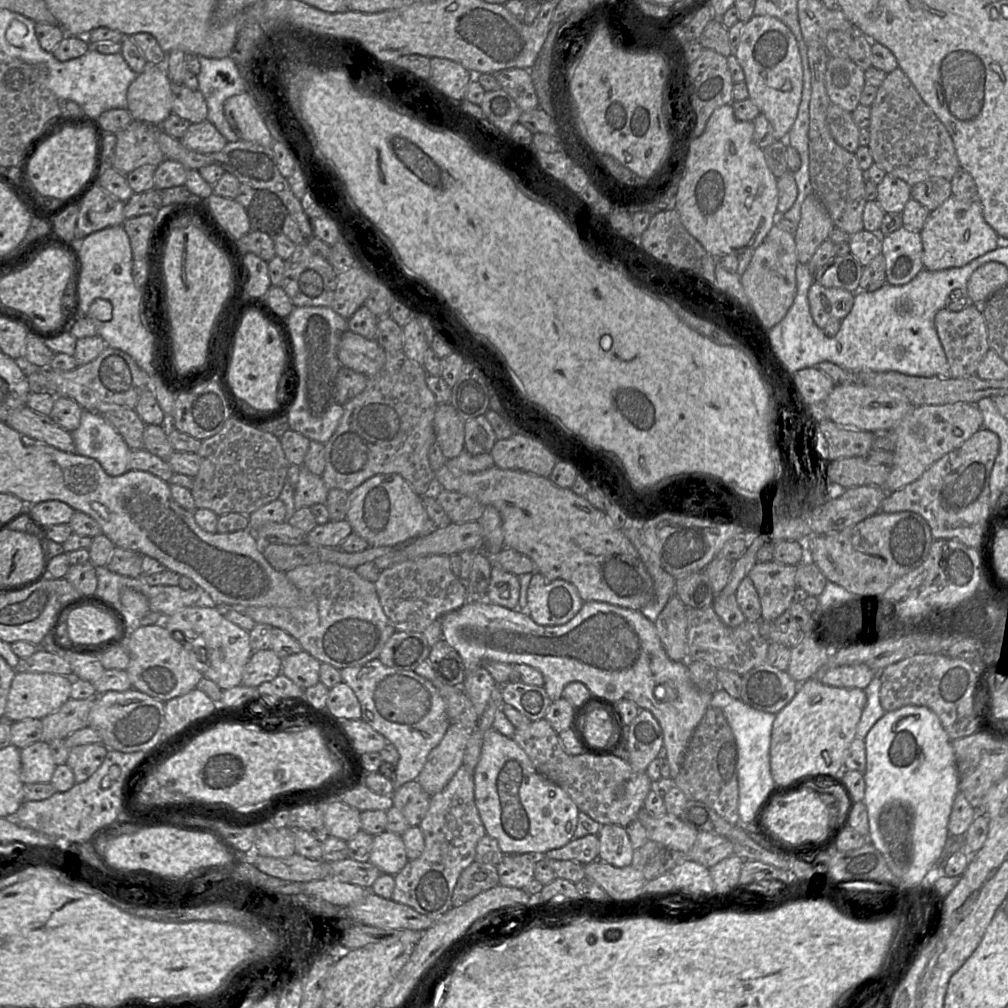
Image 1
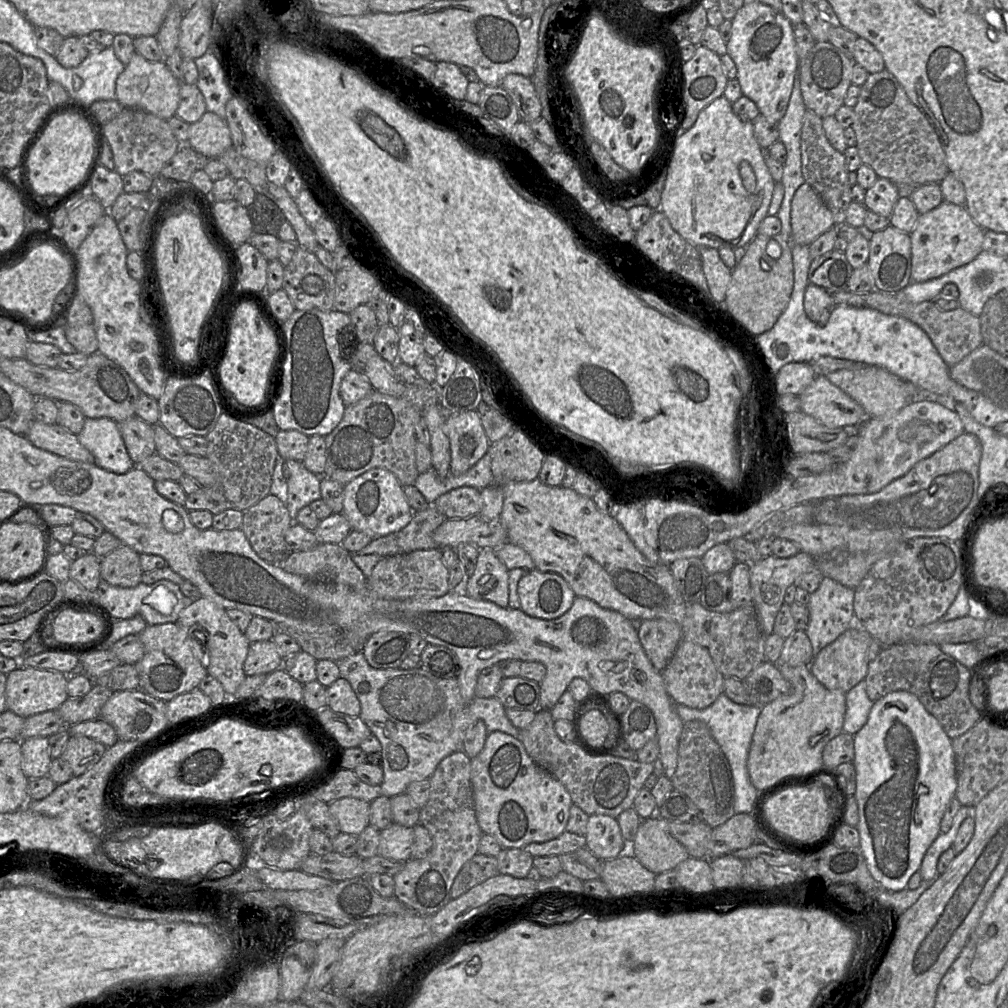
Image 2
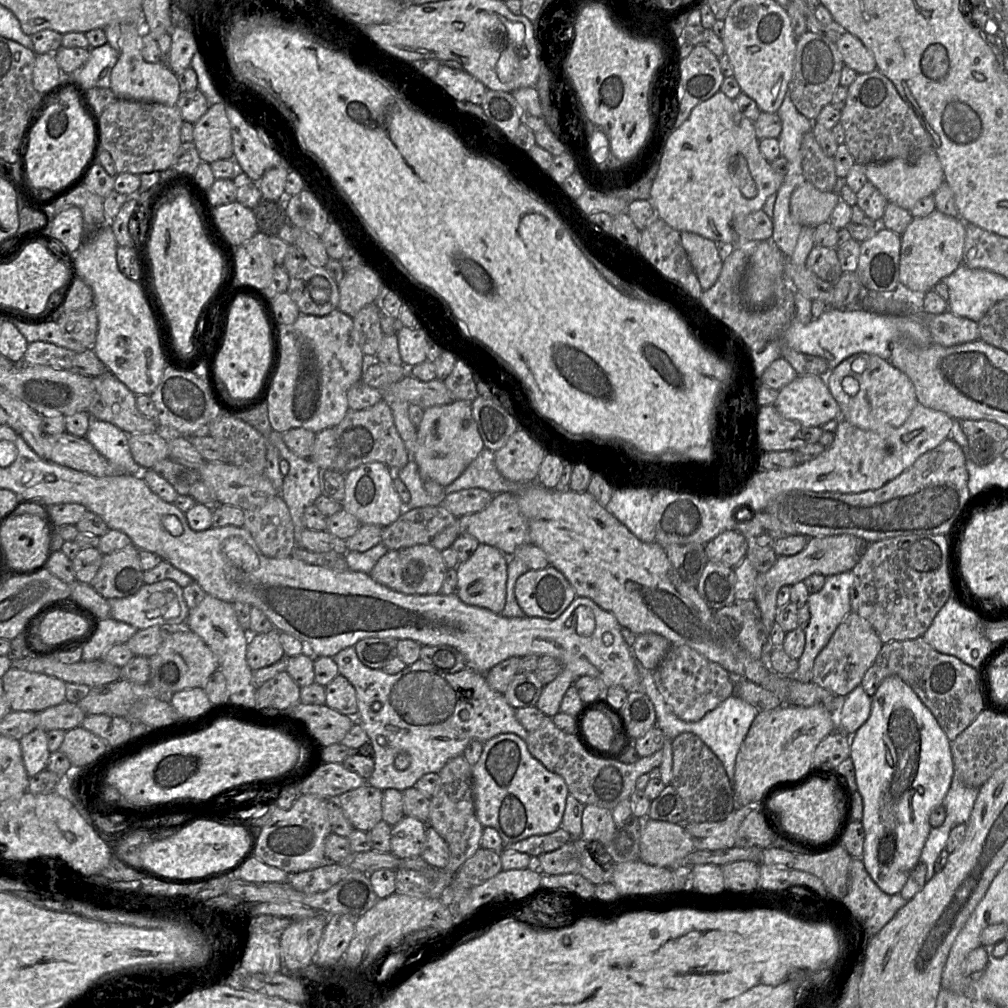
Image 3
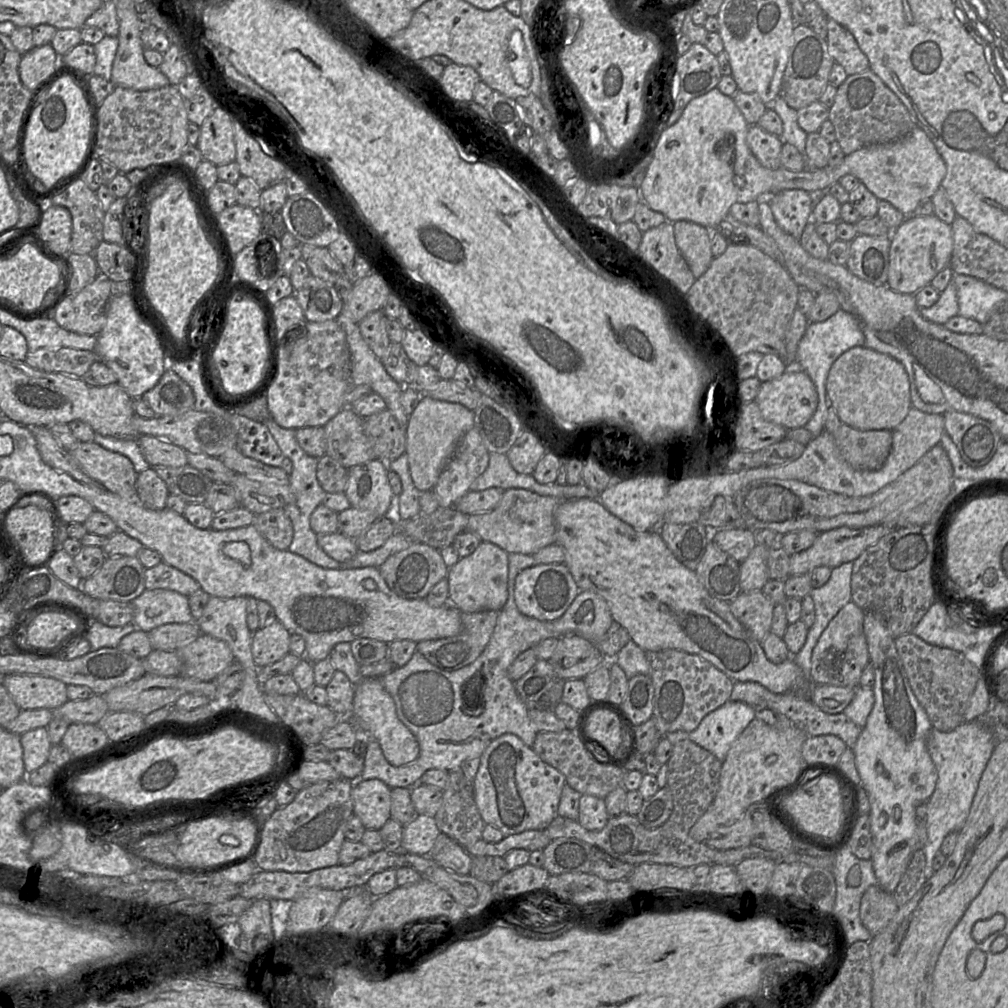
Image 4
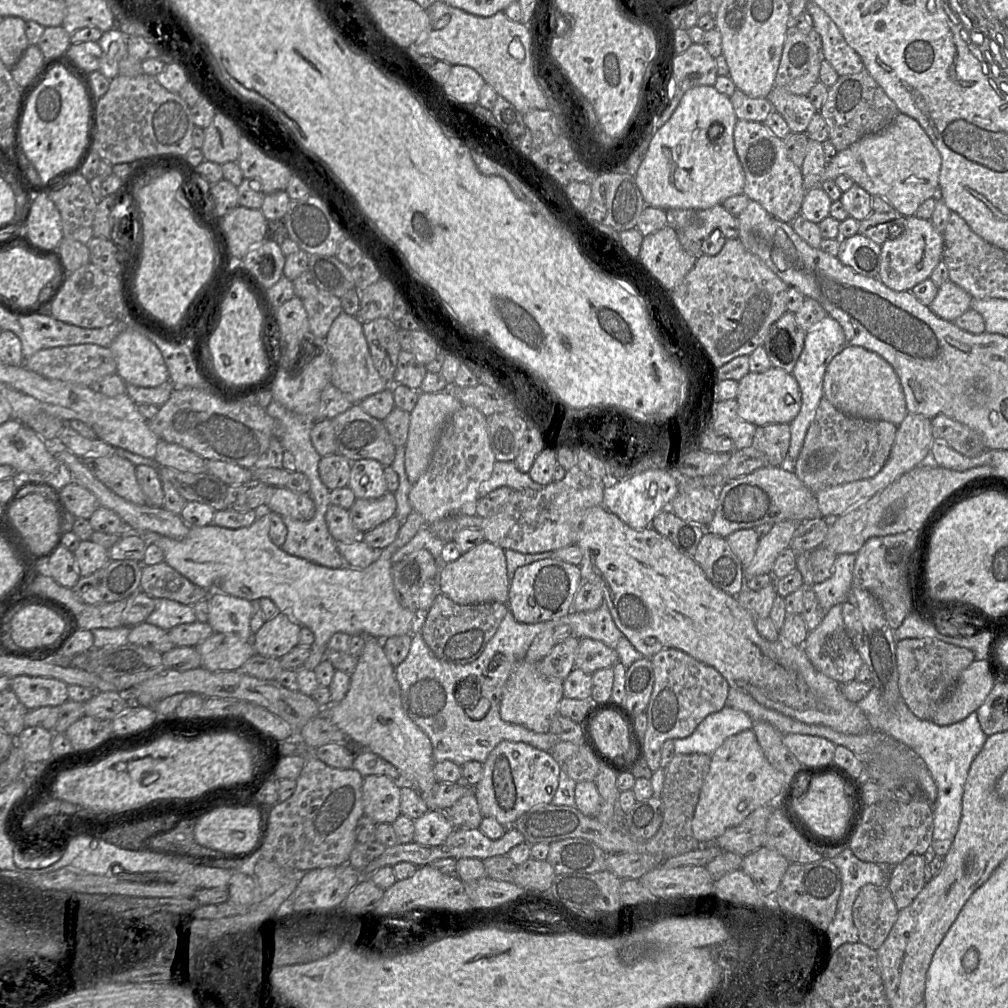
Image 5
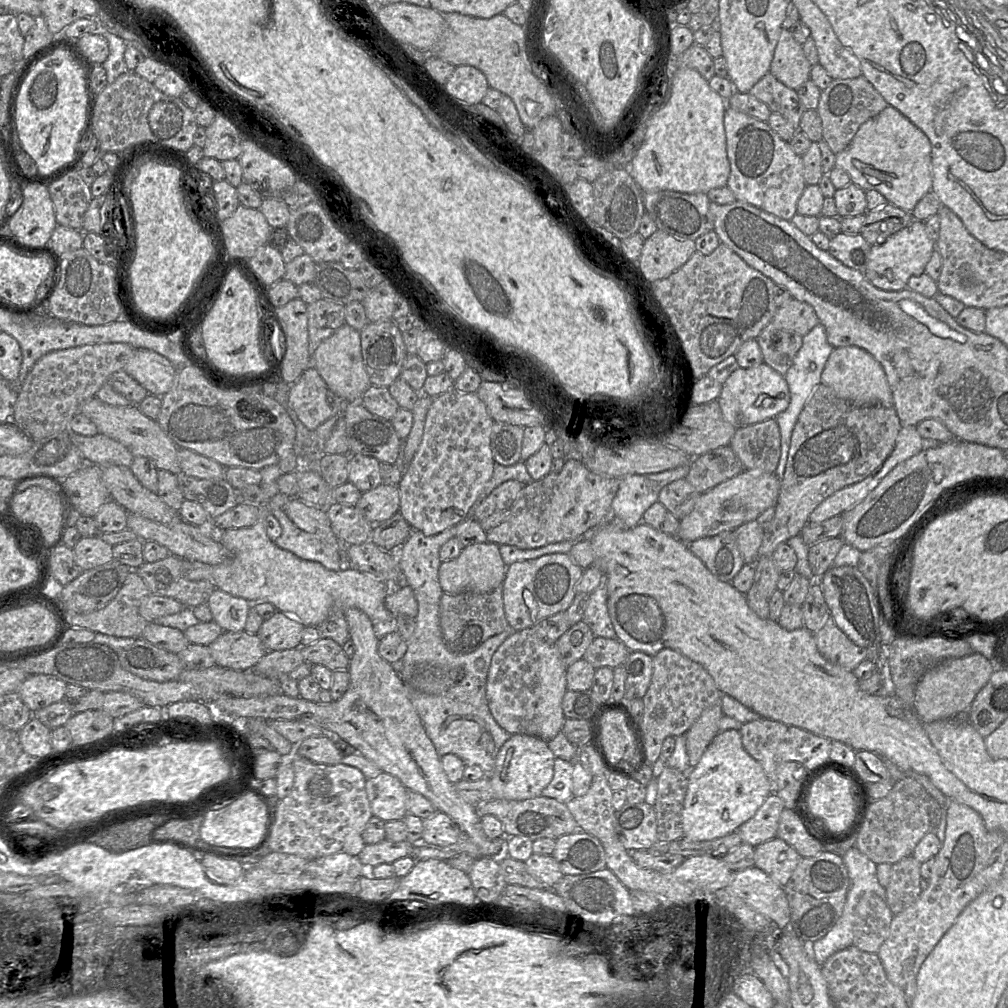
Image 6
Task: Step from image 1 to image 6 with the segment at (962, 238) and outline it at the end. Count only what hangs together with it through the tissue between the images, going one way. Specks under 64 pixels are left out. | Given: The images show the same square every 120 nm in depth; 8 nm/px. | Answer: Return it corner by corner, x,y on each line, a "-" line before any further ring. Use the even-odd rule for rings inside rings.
913,219
906,227
891,235
883,243
871,247
864,276
871,284
882,290
905,289
912,276
924,273
935,250
935,242
927,235
925,222

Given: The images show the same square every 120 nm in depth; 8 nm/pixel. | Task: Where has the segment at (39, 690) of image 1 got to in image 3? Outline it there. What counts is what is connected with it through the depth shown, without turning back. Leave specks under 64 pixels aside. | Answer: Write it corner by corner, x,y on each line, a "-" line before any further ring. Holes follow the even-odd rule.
11,667
2,681
12,711
42,712
66,700
66,683
43,673

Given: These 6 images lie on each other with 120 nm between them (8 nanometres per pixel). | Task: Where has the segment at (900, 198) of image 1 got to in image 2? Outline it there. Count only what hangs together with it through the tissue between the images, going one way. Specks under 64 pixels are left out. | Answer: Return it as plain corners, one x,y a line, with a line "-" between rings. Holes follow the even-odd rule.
878,177
866,190
863,204
869,211
890,218
900,197
900,190
895,183
887,178

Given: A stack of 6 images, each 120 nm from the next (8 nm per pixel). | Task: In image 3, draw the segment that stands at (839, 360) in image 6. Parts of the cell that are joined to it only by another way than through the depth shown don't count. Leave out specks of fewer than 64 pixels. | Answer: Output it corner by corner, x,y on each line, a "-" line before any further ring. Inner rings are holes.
857,353
837,365
827,378
827,387
840,408
840,419
863,430
901,426
917,404
909,377
889,360
868,353

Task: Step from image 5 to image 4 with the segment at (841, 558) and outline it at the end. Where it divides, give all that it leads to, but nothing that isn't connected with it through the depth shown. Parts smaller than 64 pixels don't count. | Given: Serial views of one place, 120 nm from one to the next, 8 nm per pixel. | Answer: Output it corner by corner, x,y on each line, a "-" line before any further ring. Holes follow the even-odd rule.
853,562
832,569
829,580
820,588
812,588
810,595
815,607
815,621
808,631
805,644
793,656
806,679
810,679
812,652
822,632
842,607
851,601

